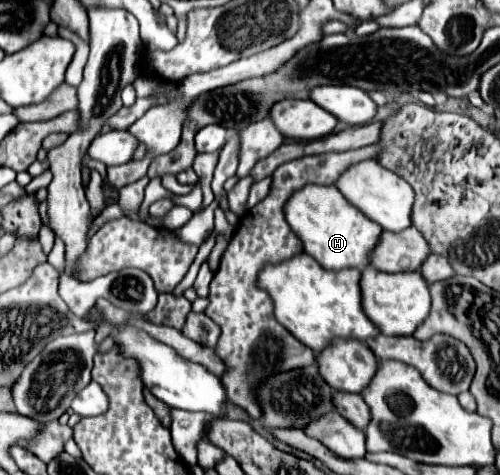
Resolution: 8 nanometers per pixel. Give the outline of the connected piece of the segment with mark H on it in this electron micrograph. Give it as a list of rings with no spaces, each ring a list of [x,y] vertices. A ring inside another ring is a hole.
[[[310,185],[310,187],[302,187],[302,191],[296,191],[296,195],[292,195],[286,201],[286,221],[290,223],[290,229],[294,231],[294,235],[298,235],[298,239],[302,239],[304,253],[314,257],[324,269],[334,269],[334,271],[346,269],[346,267],[362,269],[364,265],[368,265],[368,255],[376,247],[380,233],[382,233],[382,227],[378,227],[378,223],[366,219],[362,215],[362,211],[358,211],[352,203],[346,203],[346,197],[336,187]]]

